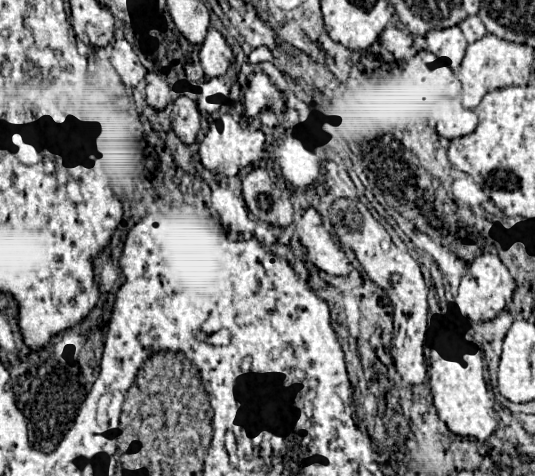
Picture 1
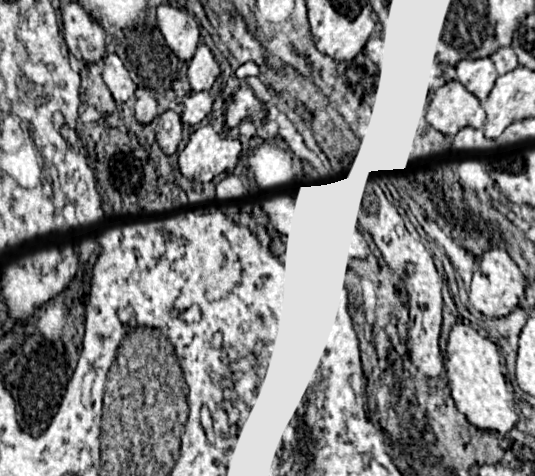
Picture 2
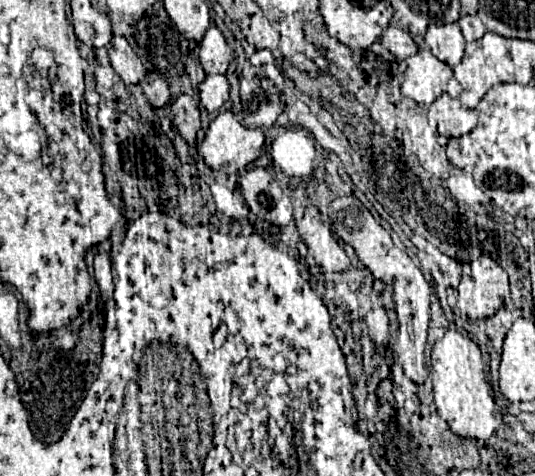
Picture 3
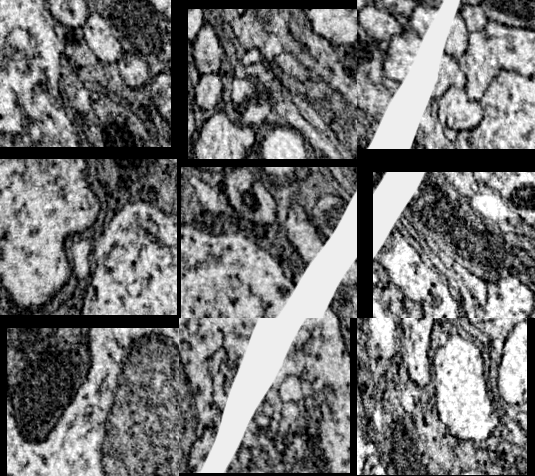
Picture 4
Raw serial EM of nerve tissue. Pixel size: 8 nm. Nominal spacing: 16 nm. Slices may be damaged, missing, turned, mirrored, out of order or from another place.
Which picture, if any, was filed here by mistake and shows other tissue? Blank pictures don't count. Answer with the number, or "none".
none

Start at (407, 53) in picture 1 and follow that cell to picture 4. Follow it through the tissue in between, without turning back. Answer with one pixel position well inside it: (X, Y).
(380, 24)

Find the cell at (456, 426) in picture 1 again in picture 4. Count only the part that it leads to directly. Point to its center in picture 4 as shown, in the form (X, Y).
(462, 399)

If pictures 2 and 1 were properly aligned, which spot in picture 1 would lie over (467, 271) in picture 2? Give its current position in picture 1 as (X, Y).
(456, 276)

